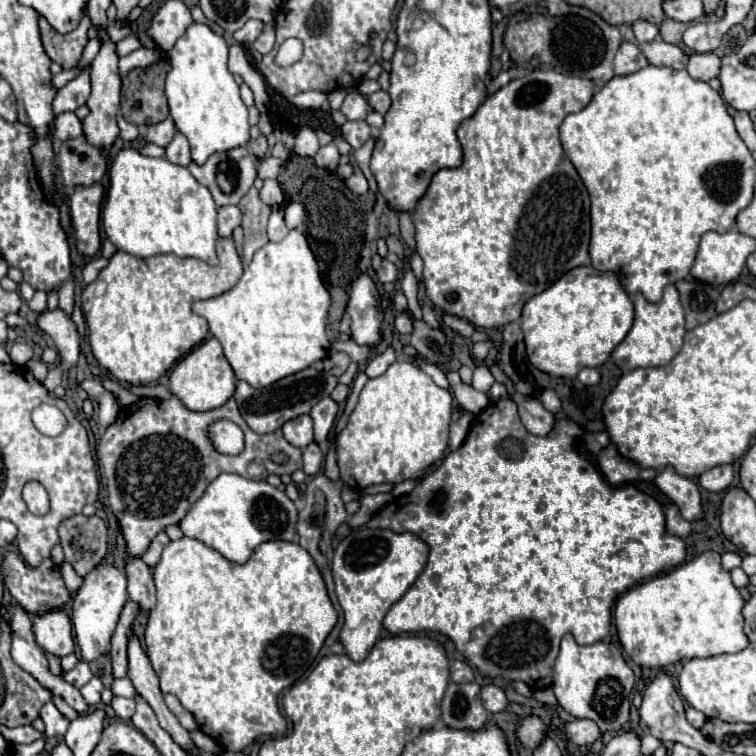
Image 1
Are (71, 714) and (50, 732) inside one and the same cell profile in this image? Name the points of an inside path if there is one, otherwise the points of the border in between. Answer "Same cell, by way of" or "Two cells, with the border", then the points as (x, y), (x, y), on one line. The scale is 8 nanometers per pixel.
Two cells, with the border (51, 701), (55, 704), (56, 708), (66, 718), (68, 718), (68, 720), (70, 720), (70, 722)

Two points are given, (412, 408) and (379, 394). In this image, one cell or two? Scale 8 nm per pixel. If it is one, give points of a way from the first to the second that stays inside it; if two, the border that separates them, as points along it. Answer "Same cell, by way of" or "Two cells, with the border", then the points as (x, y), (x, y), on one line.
Same cell, by way of (391, 393)

